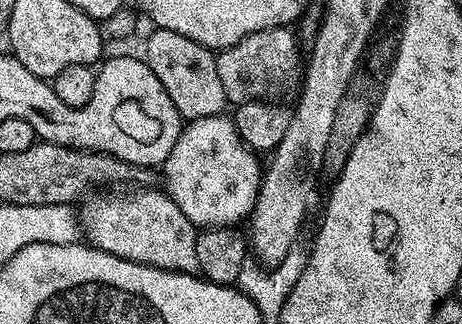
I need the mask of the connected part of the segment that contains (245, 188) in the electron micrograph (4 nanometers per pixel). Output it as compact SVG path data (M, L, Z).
M230 115L197 118L190 121L179 133L177 142L173 142L169 158L161 165L163 180L167 183L165 191L177 206L181 206L181 214L185 214L185 218L189 218L189 222L193 222L200 229L229 228L238 225L238 220L246 221L255 208L261 179L259 160L260 157L243 143Z

